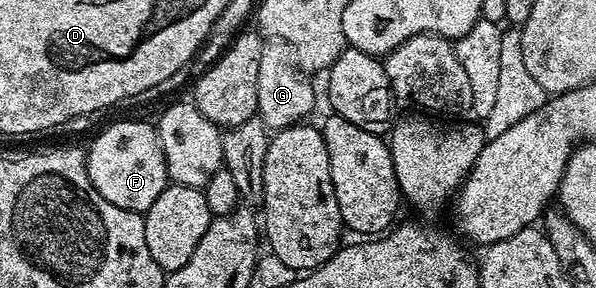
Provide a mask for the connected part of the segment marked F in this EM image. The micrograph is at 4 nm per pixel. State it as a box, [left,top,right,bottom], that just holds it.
[86,122,168,212]

